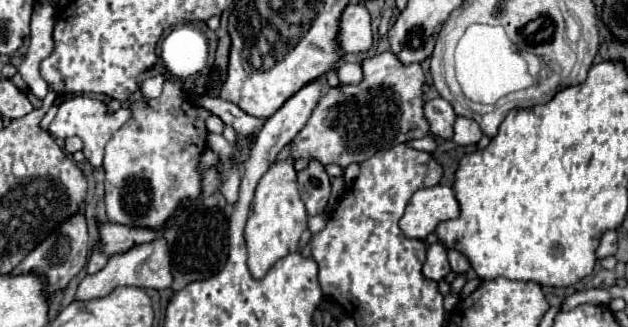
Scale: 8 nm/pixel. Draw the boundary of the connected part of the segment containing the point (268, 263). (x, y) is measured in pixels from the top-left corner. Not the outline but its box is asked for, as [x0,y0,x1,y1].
[244,159,308,279]

